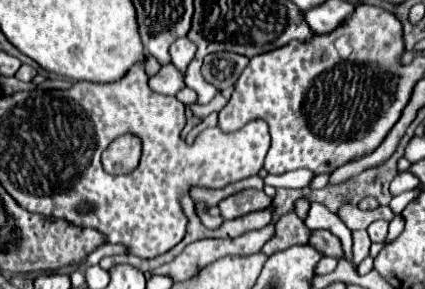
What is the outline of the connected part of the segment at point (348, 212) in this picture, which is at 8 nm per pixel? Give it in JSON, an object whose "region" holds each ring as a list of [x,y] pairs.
{"region":[[[344,201],[338,209],[338,217],[350,227],[350,229],[366,229],[372,221],[376,219],[386,219],[392,221],[394,213],[390,207],[376,207],[376,209],[366,209],[362,211],[358,205],[352,201]]]}

